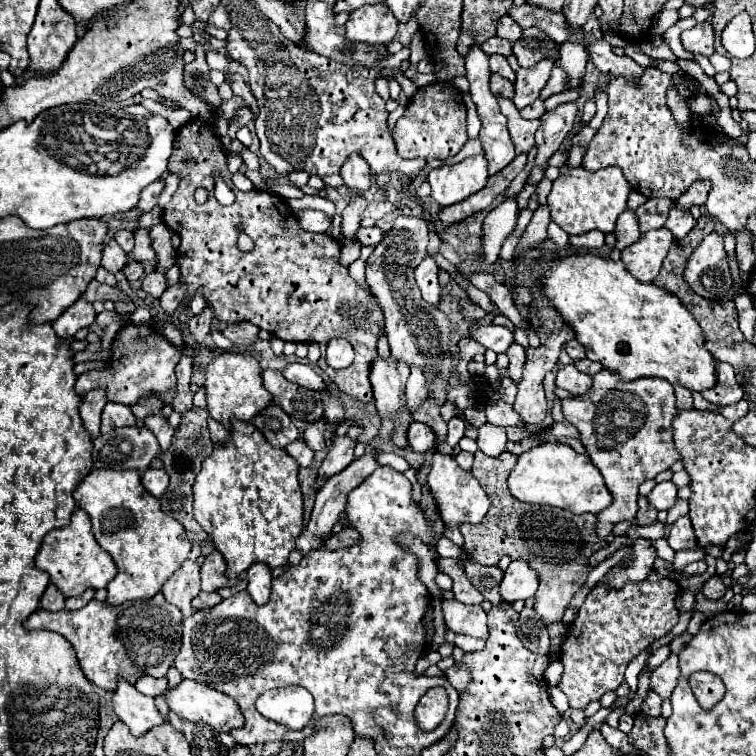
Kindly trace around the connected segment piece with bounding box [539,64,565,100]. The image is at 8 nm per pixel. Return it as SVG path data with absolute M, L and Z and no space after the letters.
M555 64L555 68L553 68L553 72L551 72L551 78L549 78L549 82L547 82L547 86L545 86L545 90L541 92L541 100L545 98L549 98L549 96L553 96L553 94L559 94L559 92L563 92L565 90L565 74L561 72L561 68Z

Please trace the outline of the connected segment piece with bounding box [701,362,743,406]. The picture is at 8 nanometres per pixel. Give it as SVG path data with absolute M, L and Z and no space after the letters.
M717 362L717 384L711 390L701 392L705 400L713 402L715 406L729 406L743 398L743 390L735 378L735 372L729 364Z

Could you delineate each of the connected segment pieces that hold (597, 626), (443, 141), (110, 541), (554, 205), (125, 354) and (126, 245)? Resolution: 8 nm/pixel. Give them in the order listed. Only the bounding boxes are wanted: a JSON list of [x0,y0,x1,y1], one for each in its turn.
[[559,572,679,710],[393,82,467,158],[73,470,191,604],[547,168,631,236],[77,324,187,406],[115,230,133,252]]

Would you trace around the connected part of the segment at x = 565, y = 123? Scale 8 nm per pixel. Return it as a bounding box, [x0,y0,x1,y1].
[525,102,577,184]

